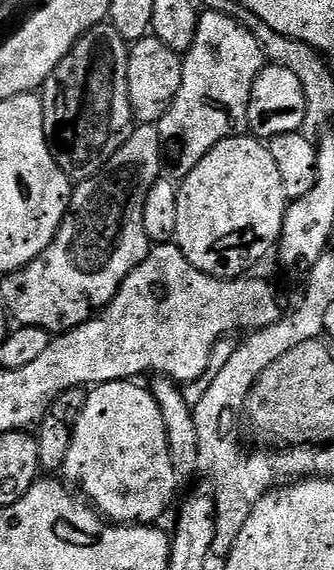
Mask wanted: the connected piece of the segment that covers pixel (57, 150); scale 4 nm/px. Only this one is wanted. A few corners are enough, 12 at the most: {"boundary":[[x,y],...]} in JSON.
{"boundary":[[102,22],[45,80],[45,137],[90,180],[135,127],[130,45]]}

